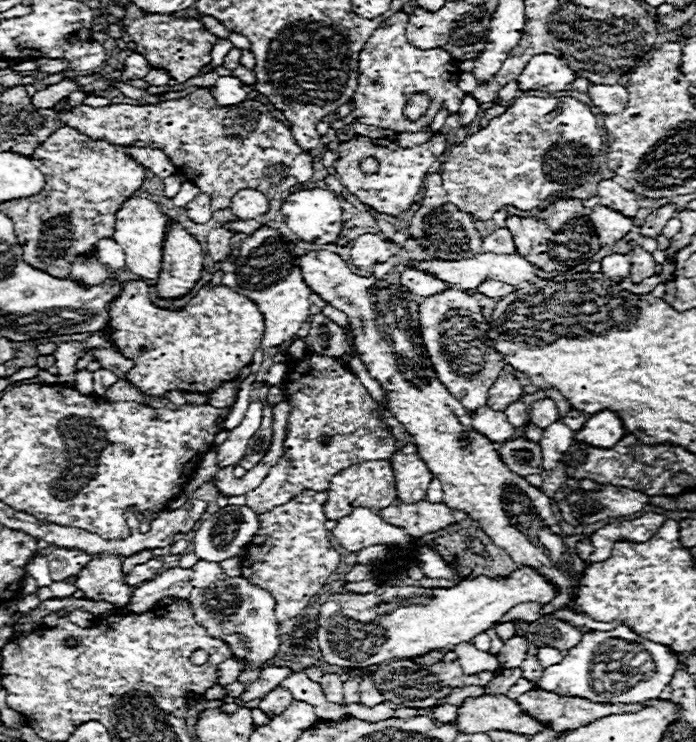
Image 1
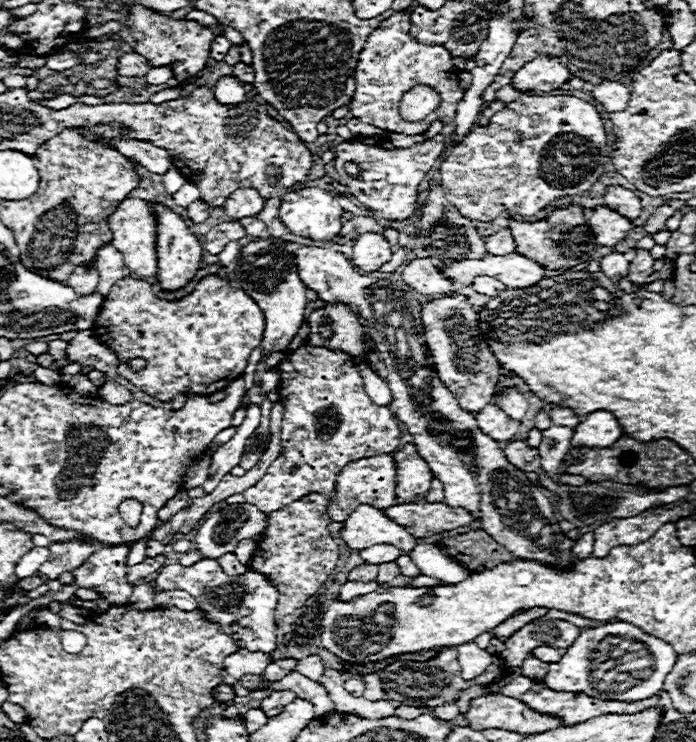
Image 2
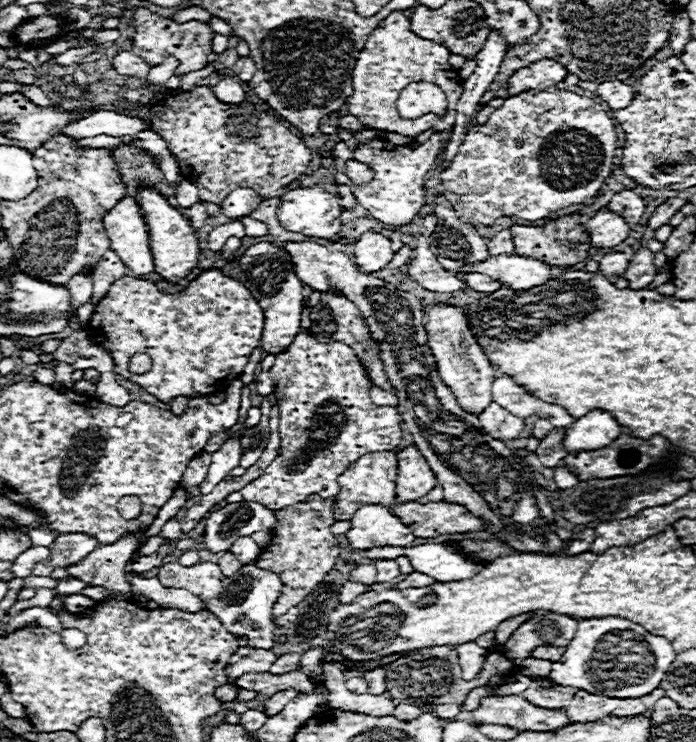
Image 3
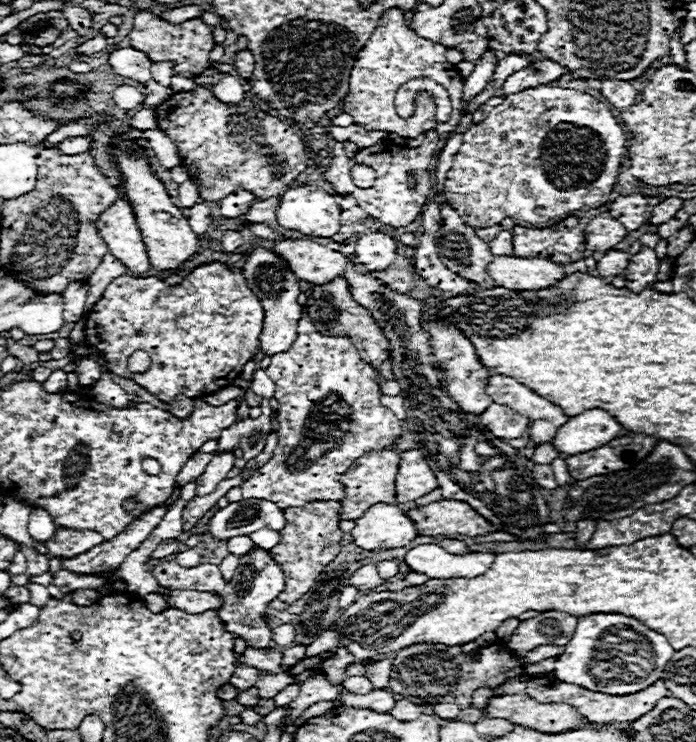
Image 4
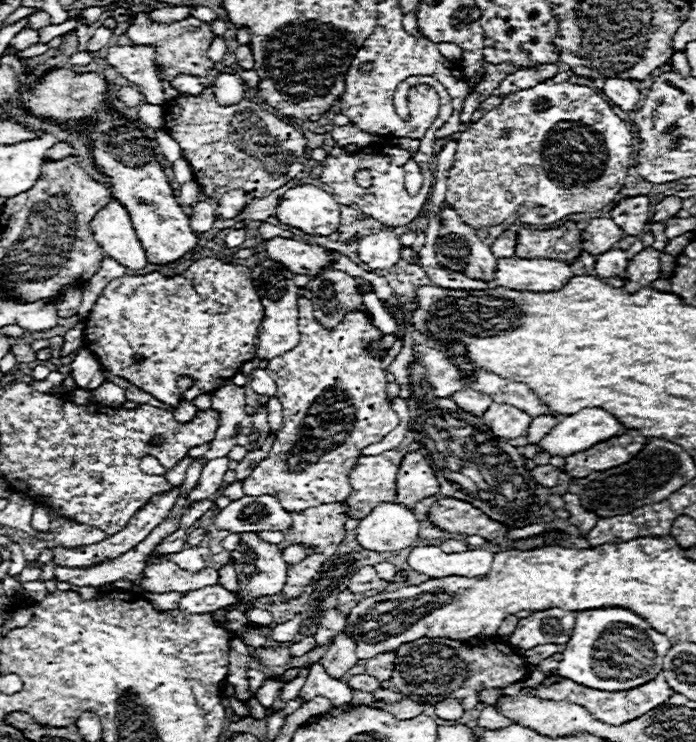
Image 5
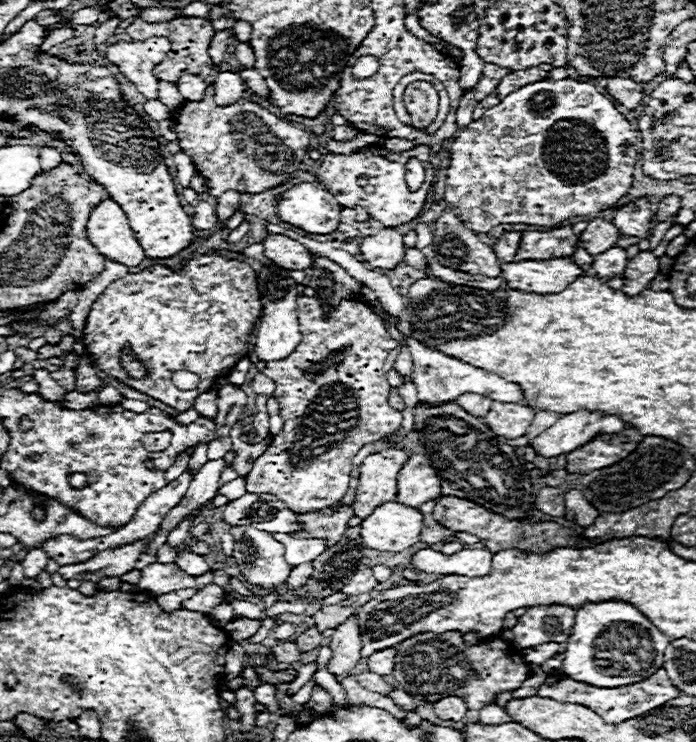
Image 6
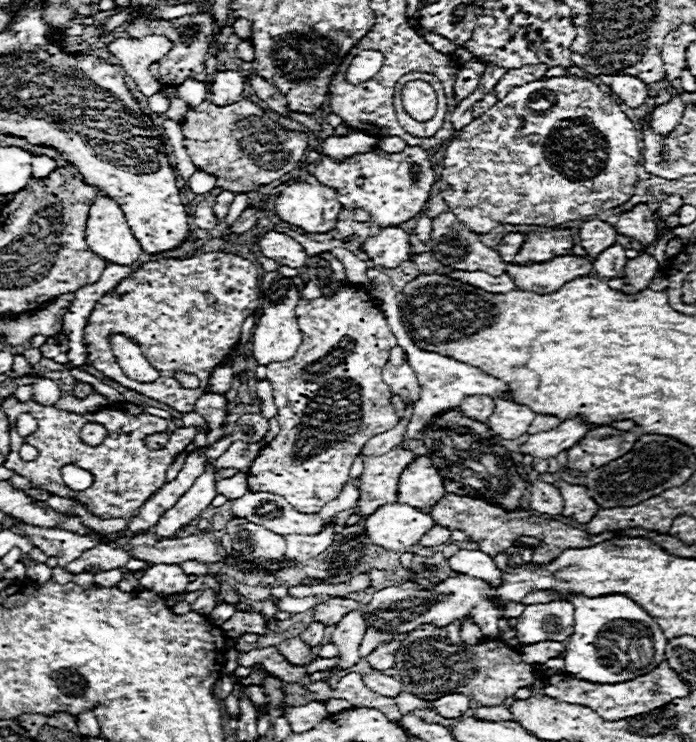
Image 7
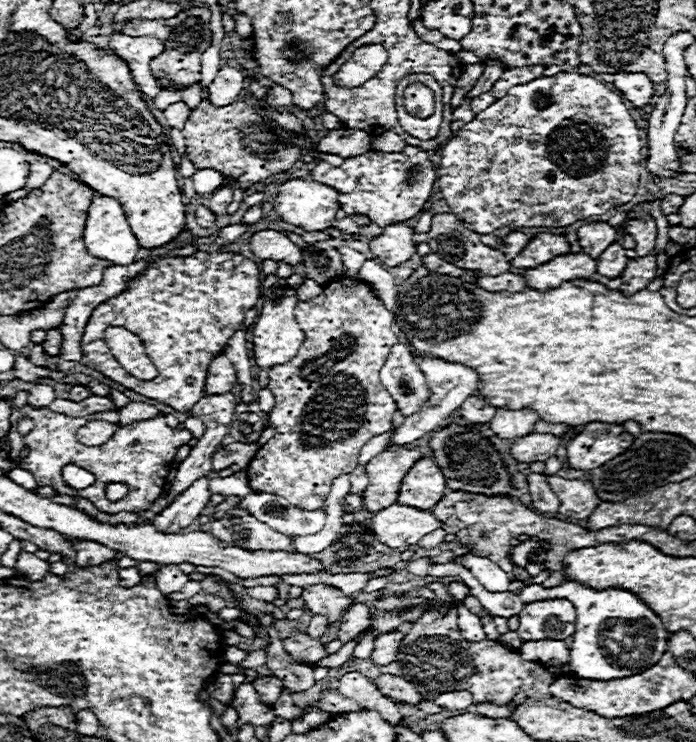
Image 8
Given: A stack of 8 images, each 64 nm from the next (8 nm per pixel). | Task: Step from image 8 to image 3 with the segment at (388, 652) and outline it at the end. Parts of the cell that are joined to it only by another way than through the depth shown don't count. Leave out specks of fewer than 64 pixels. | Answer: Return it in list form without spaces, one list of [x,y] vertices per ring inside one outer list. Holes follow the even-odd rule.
[[[376,668],[364,674],[364,680],[368,682],[368,694],[384,694],[386,692],[386,668]]]

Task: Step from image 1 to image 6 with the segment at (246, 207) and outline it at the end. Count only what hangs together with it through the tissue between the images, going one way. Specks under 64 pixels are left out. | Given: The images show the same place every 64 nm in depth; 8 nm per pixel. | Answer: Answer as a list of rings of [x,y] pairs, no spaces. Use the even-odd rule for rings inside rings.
[[[228,190],[224,192],[220,198],[218,198],[218,206],[216,206],[216,216],[220,220],[228,220],[236,208],[240,206],[240,192],[234,192],[234,190]]]

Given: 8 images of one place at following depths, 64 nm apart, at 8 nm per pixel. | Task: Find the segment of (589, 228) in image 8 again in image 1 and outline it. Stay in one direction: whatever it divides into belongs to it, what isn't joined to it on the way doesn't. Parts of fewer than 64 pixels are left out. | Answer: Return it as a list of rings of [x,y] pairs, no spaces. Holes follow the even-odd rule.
[[[594,206],[590,212],[590,220],[596,228],[596,234],[602,244],[614,244],[624,238],[632,230],[632,218],[608,208],[608,206]]]

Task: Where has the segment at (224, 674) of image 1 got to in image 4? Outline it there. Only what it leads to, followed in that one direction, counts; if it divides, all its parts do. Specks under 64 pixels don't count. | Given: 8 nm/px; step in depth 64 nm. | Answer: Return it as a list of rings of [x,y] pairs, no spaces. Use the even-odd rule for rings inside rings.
[[[246,648],[242,652],[242,656],[238,658],[242,664],[256,668],[256,670],[266,670],[266,672],[274,672],[280,666],[282,660],[282,652],[274,652],[272,648],[266,650],[258,650],[258,648]]]

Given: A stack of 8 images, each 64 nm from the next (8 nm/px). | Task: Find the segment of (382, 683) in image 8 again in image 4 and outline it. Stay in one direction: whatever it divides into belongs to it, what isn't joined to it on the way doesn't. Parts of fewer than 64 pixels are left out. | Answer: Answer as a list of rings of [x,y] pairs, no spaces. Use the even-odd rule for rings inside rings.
[[[352,676],[352,678],[344,680],[344,688],[350,692],[356,692],[356,694],[364,694],[364,692],[372,690],[372,684],[366,676]]]

